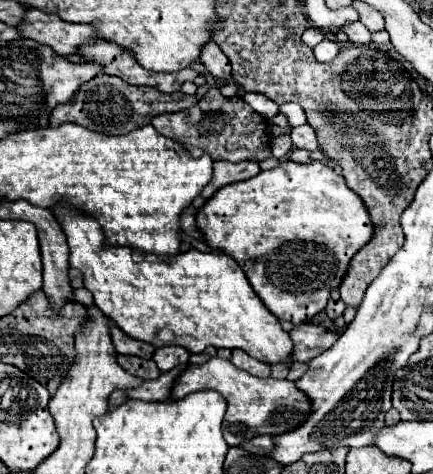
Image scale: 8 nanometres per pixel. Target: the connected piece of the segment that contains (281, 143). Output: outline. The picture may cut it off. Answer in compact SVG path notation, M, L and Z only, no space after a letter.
M279 135L279 137L275 137L273 139L273 143L271 143L271 151L273 151L273 157L275 159L281 159L283 155L287 155L289 151L291 151L291 137L289 135Z

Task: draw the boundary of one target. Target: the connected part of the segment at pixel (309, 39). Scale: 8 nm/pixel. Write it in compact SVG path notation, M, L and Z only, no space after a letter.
M311 27L311 29L307 29L307 31L303 33L303 43L305 43L307 47L315 47L315 45L317 45L317 43L321 43L323 39L327 39L325 31L315 29L315 27Z

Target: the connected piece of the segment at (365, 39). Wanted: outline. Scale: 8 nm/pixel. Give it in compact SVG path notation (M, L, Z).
M361 21L345 25L345 27L337 27L337 29L333 29L333 33L337 33L339 29L347 33L351 43L359 43L359 45L369 45L371 43L371 33L369 33L369 29Z

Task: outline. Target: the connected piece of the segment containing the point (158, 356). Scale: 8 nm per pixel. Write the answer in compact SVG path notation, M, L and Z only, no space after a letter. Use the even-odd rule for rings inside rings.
M165 345L155 349L153 353L153 361L157 363L161 373L167 373L179 365L187 365L187 349L179 347L179 345Z

